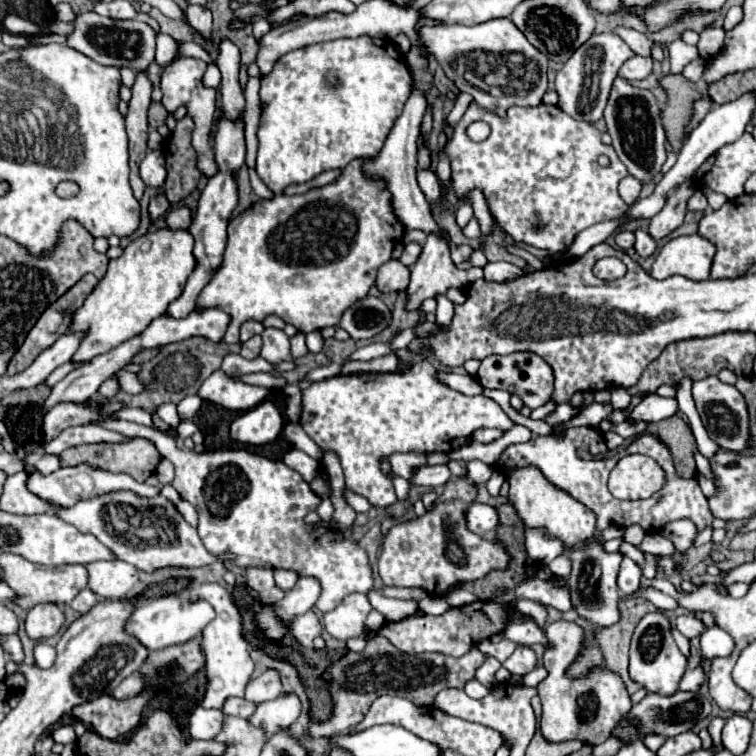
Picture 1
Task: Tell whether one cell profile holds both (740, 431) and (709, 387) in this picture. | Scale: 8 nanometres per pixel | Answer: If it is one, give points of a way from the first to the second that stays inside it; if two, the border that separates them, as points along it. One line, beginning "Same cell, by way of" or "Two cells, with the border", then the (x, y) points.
Same cell, by way of (735, 407)

